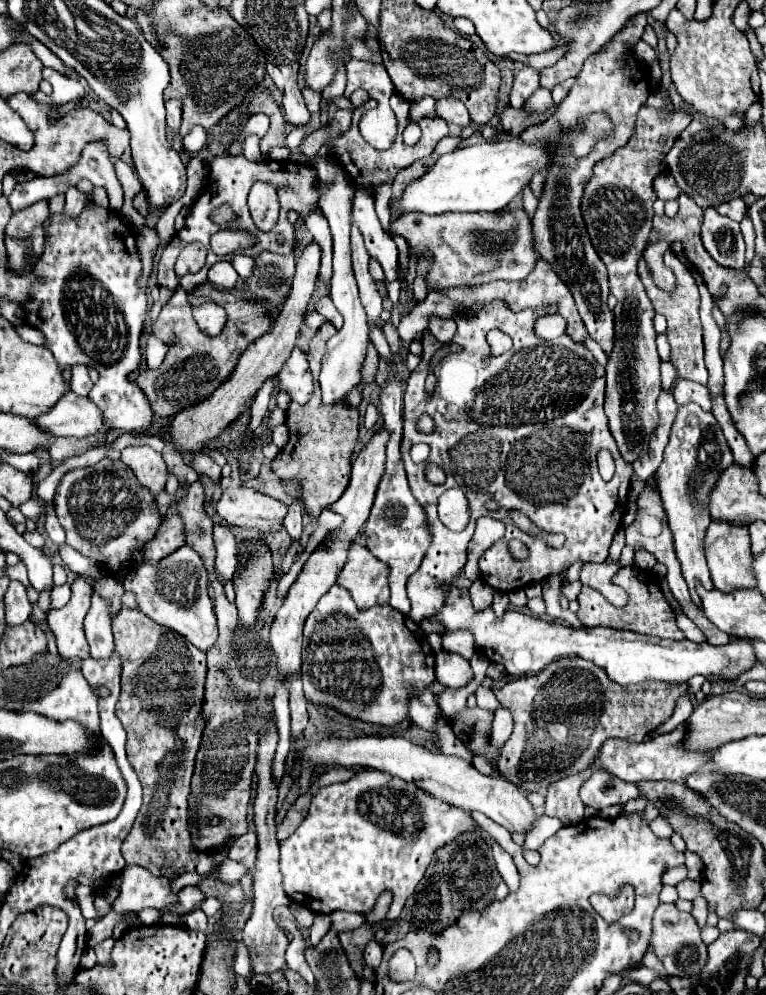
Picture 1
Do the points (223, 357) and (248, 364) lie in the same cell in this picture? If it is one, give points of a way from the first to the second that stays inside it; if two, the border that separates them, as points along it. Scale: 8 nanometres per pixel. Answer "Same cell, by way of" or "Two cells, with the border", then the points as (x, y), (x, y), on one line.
Two cells, with the border (210, 395), (231, 375), (232, 369), (235, 369), (236, 361), (249, 347), (249, 344), (255, 343), (255, 340), (258, 340), (265, 332), (270, 331)

